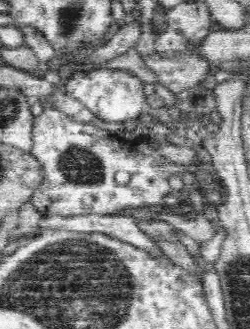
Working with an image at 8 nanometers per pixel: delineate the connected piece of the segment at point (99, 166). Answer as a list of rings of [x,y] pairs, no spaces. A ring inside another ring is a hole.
[[[46,95],[39,96],[43,111],[40,115],[34,116],[32,124],[33,146],[29,152],[42,163],[45,169],[45,180],[41,186],[34,191],[30,203],[44,218],[70,216],[81,218],[90,214],[120,214],[122,211],[136,211],[140,209],[140,215],[152,215],[148,212],[148,206],[160,204],[160,200],[170,193],[168,178],[172,174],[183,174],[184,166],[175,164],[164,155],[160,154],[149,143],[148,138],[136,133],[136,130],[128,132],[121,131],[118,134],[102,130],[92,124],[76,122],[72,117],[58,111],[54,105],[46,101]],[[126,170],[130,173],[130,180],[127,184],[119,185],[116,182],[117,172]]]

